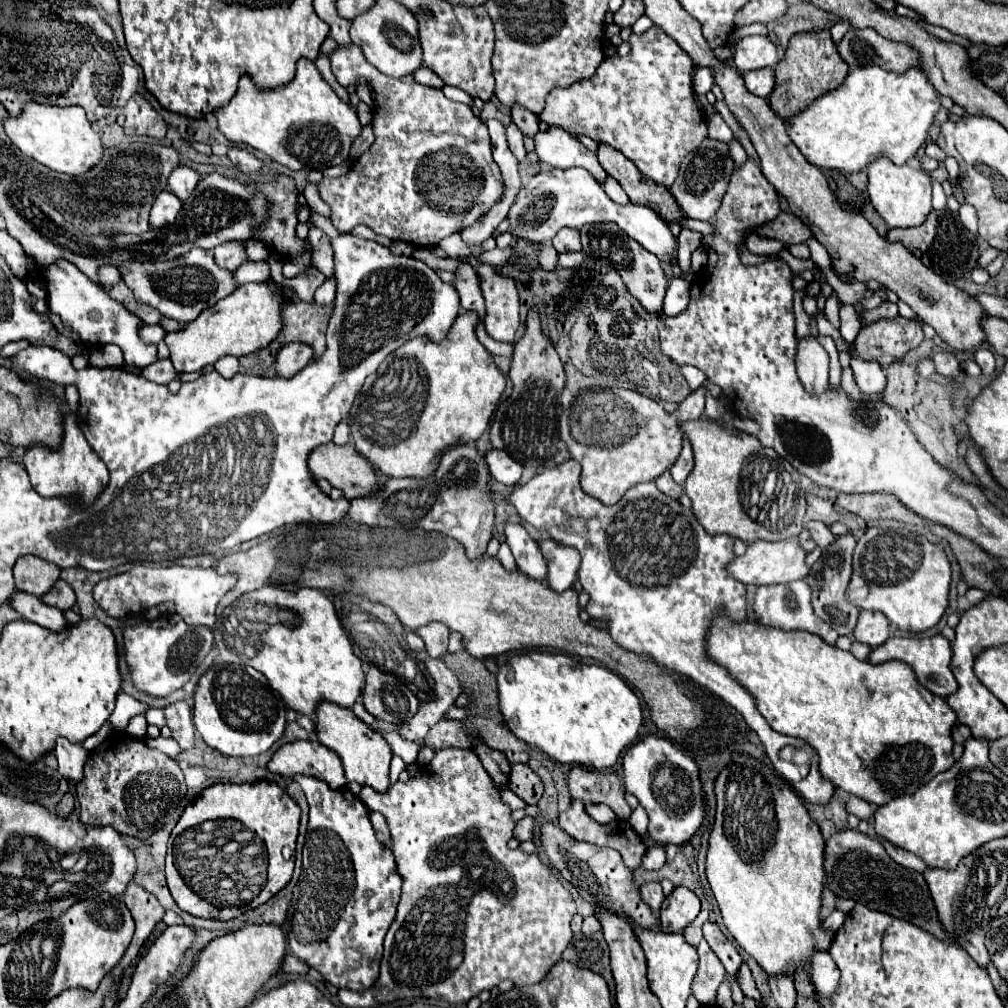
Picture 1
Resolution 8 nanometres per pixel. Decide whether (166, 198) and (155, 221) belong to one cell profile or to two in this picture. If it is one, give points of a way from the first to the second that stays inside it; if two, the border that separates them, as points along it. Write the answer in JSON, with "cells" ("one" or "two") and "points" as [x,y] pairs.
{"cells":"one","points":[[159,208]]}

